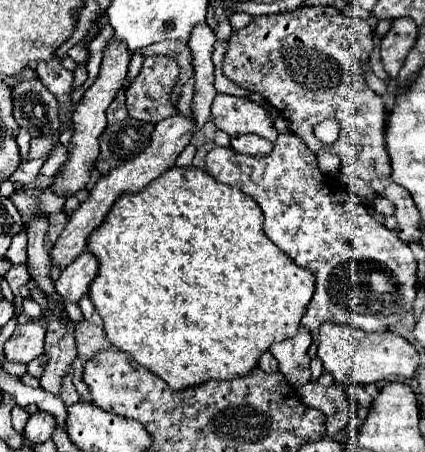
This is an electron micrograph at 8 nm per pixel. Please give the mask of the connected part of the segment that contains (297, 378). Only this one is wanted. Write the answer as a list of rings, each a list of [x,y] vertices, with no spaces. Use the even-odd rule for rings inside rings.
[[[301,326],[293,338],[271,346],[271,354],[279,362],[279,372],[293,388],[299,388],[301,384],[307,384],[311,380],[311,370],[309,370],[311,358],[307,354],[309,344],[311,344],[311,334]]]

